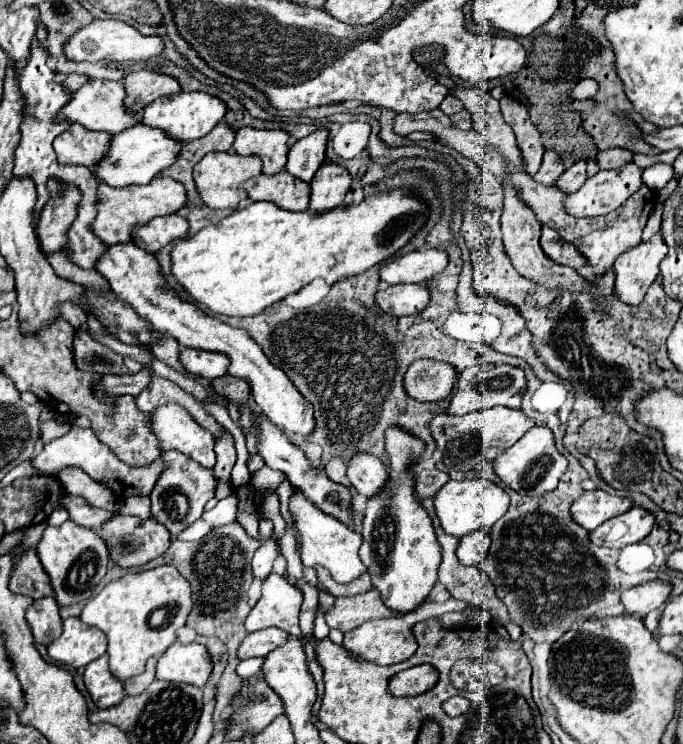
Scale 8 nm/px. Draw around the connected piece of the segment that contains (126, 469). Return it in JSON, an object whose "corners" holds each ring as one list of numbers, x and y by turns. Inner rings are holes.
{"corners":[[73,425,69,433,47,443,43,451,31,459,31,465,45,475,59,475,59,471,65,467,83,469,91,479,107,485,117,499,127,499,131,495,149,495,161,473,167,469,167,463,161,457,145,467,129,467,127,463,121,463,117,455,113,455,113,451,105,443,101,443,91,429,83,429,79,425]]}

